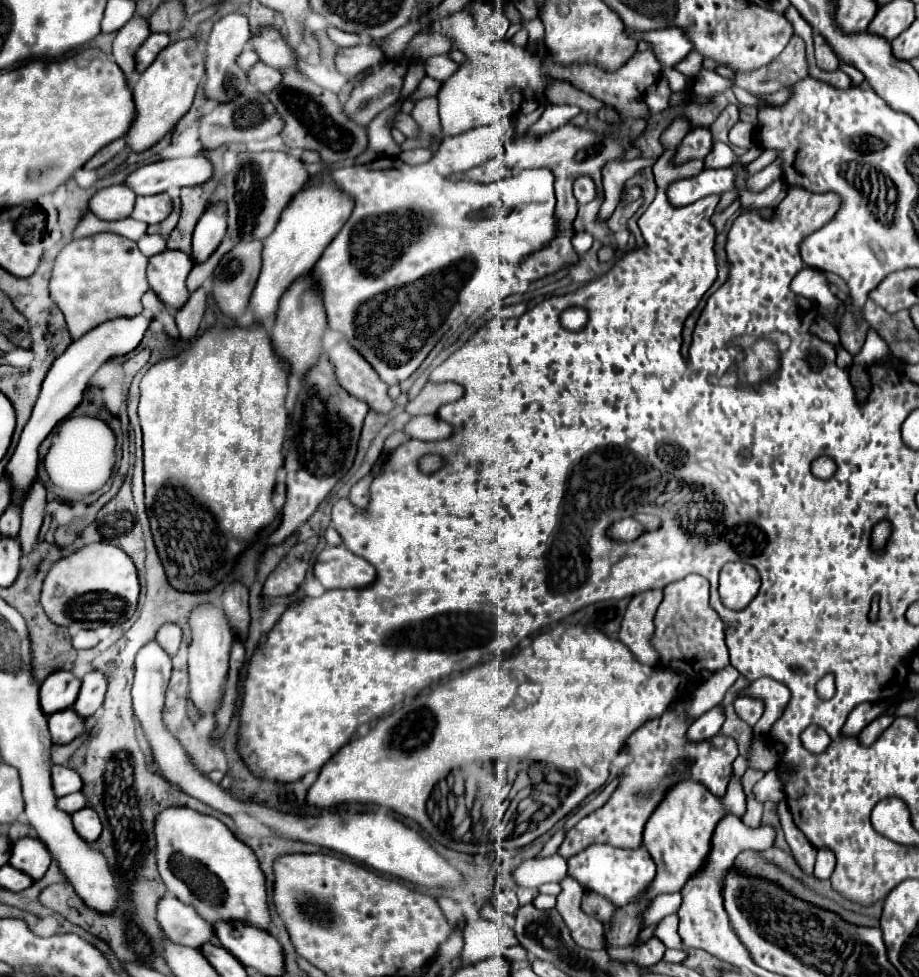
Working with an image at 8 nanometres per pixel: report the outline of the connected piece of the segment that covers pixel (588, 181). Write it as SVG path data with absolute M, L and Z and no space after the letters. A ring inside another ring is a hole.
M582 175L574 181L574 197L578 205L586 205L596 197L596 186L590 177Z

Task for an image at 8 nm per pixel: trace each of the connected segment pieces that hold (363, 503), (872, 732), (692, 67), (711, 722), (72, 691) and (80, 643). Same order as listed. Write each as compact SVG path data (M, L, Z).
M372 475L364 477L362 481L358 481L352 491L350 491L350 501L354 507L358 509L366 509L368 507L368 501L370 501L370 483L372 483Z
M882 715L882 717L878 717L876 721L872 721L858 737L860 737L860 741L862 741L862 745L868 745L872 739L876 739L888 725L892 725L892 721L894 721L894 715L890 717L890 715Z
M690 51L680 63L674 65L674 69L678 69L680 73L684 73L686 77L696 77L698 71L702 69L702 59L704 57L700 57L698 51Z
M714 707L708 713L704 713L700 719L696 719L690 727L688 727L688 735L686 739L690 743L696 741L706 741L717 735L725 721L725 714L722 707Z
M54 671L40 687L40 707L46 715L74 705L80 691L80 679L70 671Z
M78 631L74 637L72 637L72 647L74 649L90 649L90 647L96 647L98 645L98 635L94 631Z

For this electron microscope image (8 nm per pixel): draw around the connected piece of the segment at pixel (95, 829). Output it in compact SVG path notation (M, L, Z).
M84 807L76 813L72 813L72 823L74 823L76 833L88 843L94 843L96 837L100 837L100 833L102 833L102 823L98 819L98 813L90 807Z

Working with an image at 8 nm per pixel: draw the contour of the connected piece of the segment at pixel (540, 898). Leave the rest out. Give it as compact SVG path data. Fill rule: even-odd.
M536 895L536 897L532 899L532 905L534 905L536 909L540 909L540 911L548 911L548 909L554 909L556 897L554 897L554 895Z

